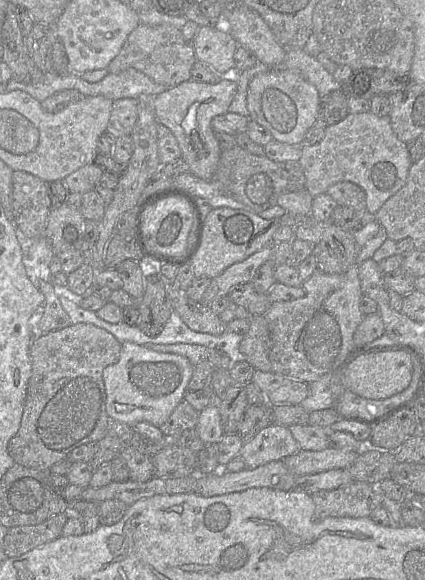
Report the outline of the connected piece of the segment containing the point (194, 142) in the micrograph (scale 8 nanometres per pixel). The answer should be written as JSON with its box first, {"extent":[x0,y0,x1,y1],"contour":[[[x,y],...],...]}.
{"extent":[151,75,236,178],"contour":[[[228,75],[222,76],[216,83],[188,80],[151,98],[151,106],[158,123],[172,132],[177,140],[181,159],[188,166],[188,172],[197,178],[214,178],[222,150],[212,128],[212,120],[228,112],[236,91],[236,79],[233,75]]]}

